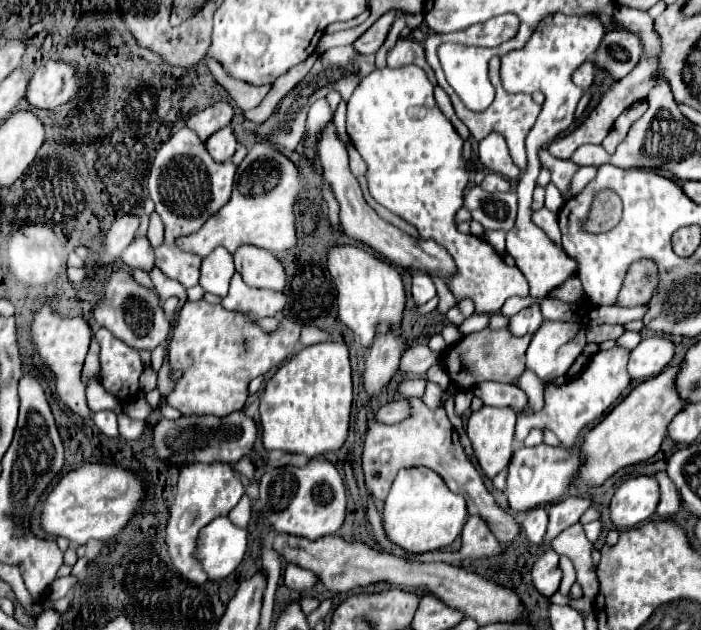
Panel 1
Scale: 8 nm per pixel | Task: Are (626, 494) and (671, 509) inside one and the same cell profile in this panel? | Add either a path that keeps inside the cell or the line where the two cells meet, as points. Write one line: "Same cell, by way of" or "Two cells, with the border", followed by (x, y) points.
Two cells, with the border (653, 473), (660, 487), (660, 501), (659, 506), (657, 507), (655, 517)

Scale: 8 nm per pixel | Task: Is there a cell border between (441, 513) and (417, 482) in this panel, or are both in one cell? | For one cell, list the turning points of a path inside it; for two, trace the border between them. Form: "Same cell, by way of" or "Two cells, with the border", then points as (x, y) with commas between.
Same cell, by way of (430, 498)

